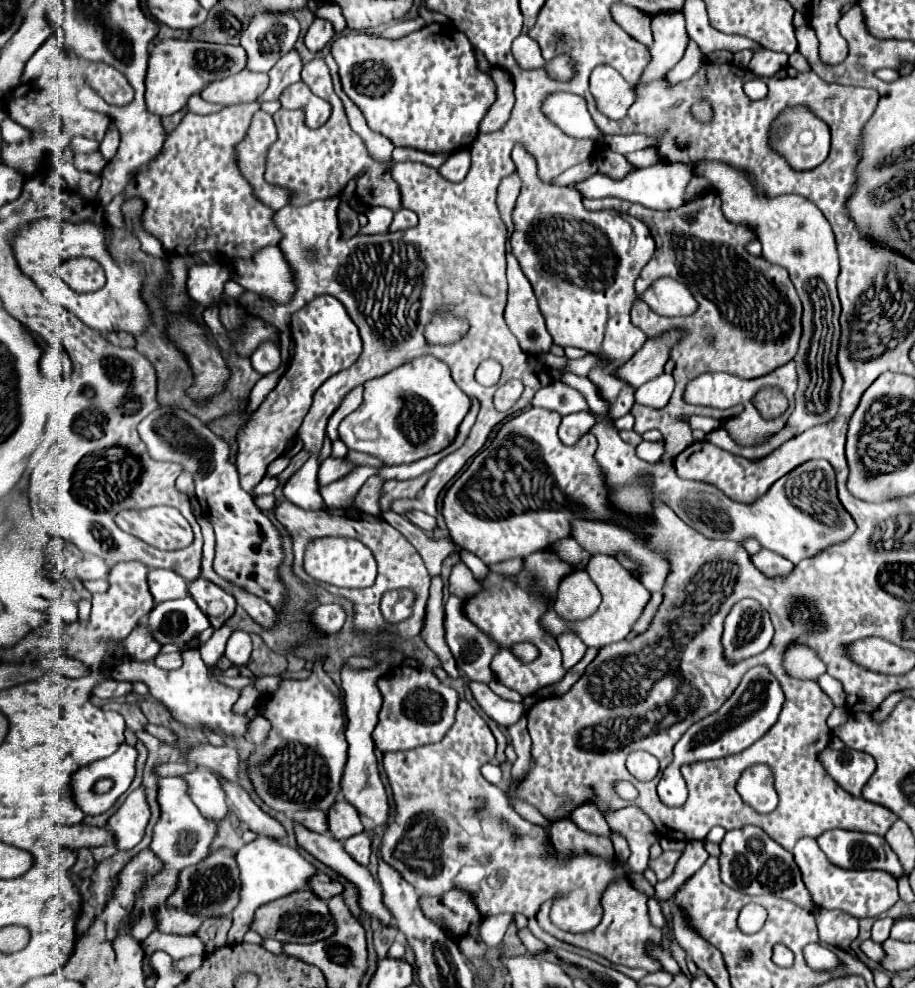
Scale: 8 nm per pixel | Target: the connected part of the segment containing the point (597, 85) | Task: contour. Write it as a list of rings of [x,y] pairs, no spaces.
[[[596,67],[590,77],[590,91],[598,109],[612,119],[624,119],[630,105],[636,101],[636,93],[624,77],[612,67]]]

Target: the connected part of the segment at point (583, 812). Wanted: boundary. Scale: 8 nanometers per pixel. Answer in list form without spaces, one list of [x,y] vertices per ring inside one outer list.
[[[584,805],[582,809],[574,811],[570,817],[576,827],[580,827],[582,831],[588,829],[588,833],[596,833],[596,835],[604,835],[610,837],[610,827],[606,823],[606,819],[602,817],[602,813],[594,807],[594,805]]]

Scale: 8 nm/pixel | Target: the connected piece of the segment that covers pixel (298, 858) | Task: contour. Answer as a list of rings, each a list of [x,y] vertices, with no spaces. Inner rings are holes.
[[[258,837],[252,843],[244,845],[238,855],[238,865],[240,865],[240,881],[242,881],[242,891],[240,897],[242,901],[238,903],[232,913],[232,927],[228,931],[228,945],[235,945],[242,941],[244,933],[248,931],[248,925],[252,923],[254,911],[274,899],[280,899],[284,895],[290,895],[300,889],[310,889],[310,877],[316,875],[316,867],[306,861],[296,849],[288,847],[284,841],[276,841],[274,837]]]

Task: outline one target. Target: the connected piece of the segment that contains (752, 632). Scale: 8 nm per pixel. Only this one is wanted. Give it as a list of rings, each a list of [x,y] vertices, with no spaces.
[[[754,599],[738,601],[724,621],[724,659],[738,663],[768,649],[774,627],[768,611]]]

